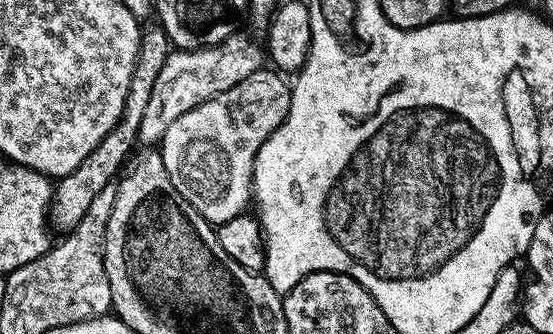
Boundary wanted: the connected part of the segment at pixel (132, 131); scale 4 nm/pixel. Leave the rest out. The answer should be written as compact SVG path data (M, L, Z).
M147 26L142 32L140 53L136 57L136 69L128 91L128 101L124 105L124 113L120 117L120 121L111 129L108 137L104 137L104 141L100 141L100 145L96 145L96 149L92 149L92 153L88 153L88 157L84 157L84 161L79 167L72 169L72 173L63 175L57 180L54 198L50 200L48 212L49 226L55 232L58 230L62 231L61 233L69 233L80 225L80 221L88 213L88 207L92 205L96 196L99 193L104 193L104 189L119 178L120 172L127 166L126 158L129 157L130 150L138 143L140 121L144 117L148 97L152 97L152 85L156 85L156 77L160 77L160 69L164 69L164 61L168 61L172 50L172 44L166 32L162 30L161 26L153 26L150 28Z

